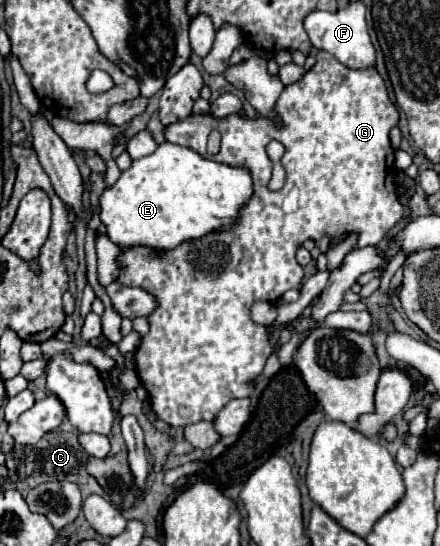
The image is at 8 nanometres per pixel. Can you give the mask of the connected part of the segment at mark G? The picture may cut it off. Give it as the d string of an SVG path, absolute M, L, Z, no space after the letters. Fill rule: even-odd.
M319 51L317 53L317 63L313 65L313 69L309 69L301 81L297 81L295 85L289 85L285 87L285 91L281 93L279 101L277 101L277 113L281 117L281 121L285 123L285 127L275 127L269 119L243 119L241 115L229 115L225 119L213 119L211 115L189 115L187 119L183 121L177 121L173 125L167 127L165 131L165 139L169 143L177 143L177 145L183 145L183 147L189 147L193 151L197 151L201 157L205 159L213 159L213 161L221 161L221 163L227 163L227 165L245 165L249 167L251 175L253 175L253 197L249 199L249 203L245 205L245 209L241 211L241 217L237 219L237 225L231 227L231 229L223 229L223 231L213 231L197 241L187 241L171 251L165 251L163 255L159 255L155 249L147 249L147 247L133 247L133 249L127 249L123 255L121 255L121 275L119 275L119 281L127 287L143 287L145 291L153 293L159 301L157 309L149 315L149 323L151 323L151 329L149 333L141 339L141 347L137 349L135 353L135 363L137 363L137 375L141 379L141 383L145 385L149 397L151 397L151 403L153 403L153 411L157 413L159 419L171 423L171 425L189 425L189 423L197 423L197 421L213 421L215 415L219 413L219 409L229 403L231 399L237 399L237 397L249 397L253 387L247 385L255 375L259 375L263 371L263 365L265 361L269 359L271 355L271 343L267 339L267 329L263 325L255 325L251 319L249 319L249 309L253 305L255 299L265 299L265 301L275 301L279 299L287 289L299 289L301 285L301 279L303 279L303 267L297 263L295 259L295 253L297 253L297 247L303 245L305 239L313 239L313 241L319 241L323 233L329 233L331 237L339 235L339 233L353 233L353 231L359 231L359 241L355 247L365 247L365 245L377 245L385 235L387 231L403 217L403 207L397 199L397 191L395 191L395 151L391 149L391 143L389 143L389 131L393 125L397 125L399 121L399 111L397 107L393 105L393 101L389 99L389 93L387 93L387 87L383 83L383 77L377 73L377 69L349 69L345 67L343 63L339 63L331 53L327 51ZM217 129L221 133L221 149L217 155L209 155L207 153L207 137L209 133ZM277 139L279 143L285 145L285 155L281 157L281 163L285 167L285 173L287 173L287 181L283 185L283 189L279 191L269 191L267 189L267 183L269 183L269 177L271 177L271 169L273 169L273 161L269 159L267 155L267 145L269 141ZM191 251L195 255L193 263L187 265L187 257L181 257L181 253L187 253Z

